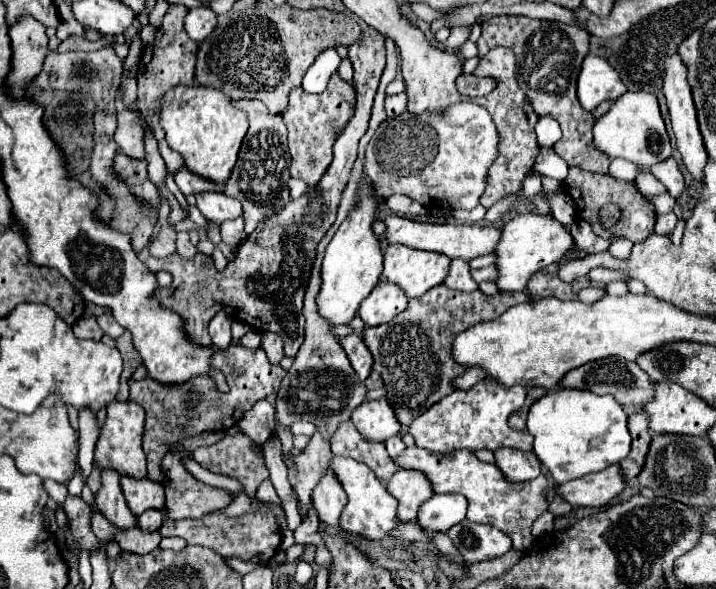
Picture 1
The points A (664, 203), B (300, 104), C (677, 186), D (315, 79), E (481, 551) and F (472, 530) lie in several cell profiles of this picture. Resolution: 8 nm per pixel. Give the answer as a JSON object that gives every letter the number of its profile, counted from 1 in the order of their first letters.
{"A":1,"B":2,"C":3,"D":4,"E":5,"F":5}

